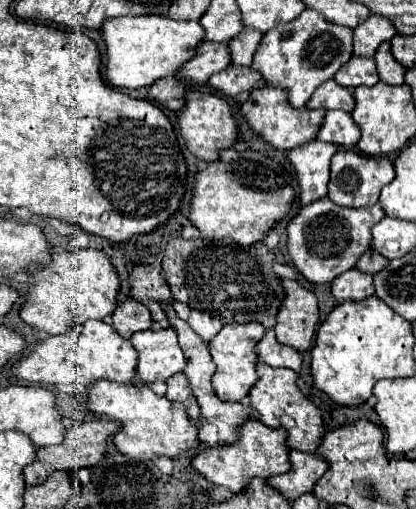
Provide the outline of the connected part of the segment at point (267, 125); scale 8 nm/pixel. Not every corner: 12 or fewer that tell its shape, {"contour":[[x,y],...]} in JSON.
{"contour":[[253,89],[247,123],[273,147],[317,137],[325,109],[293,109],[285,89]]}

